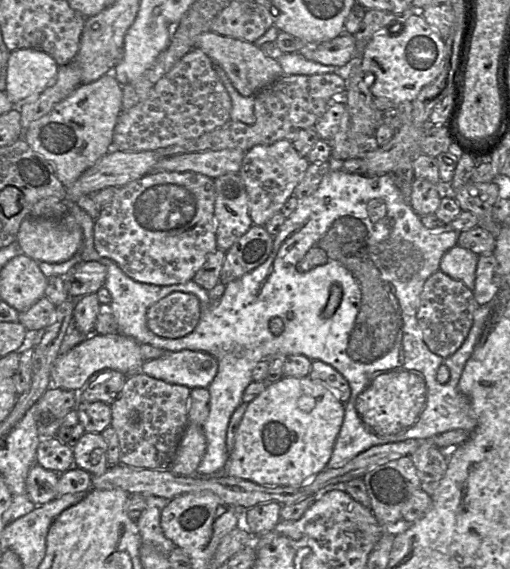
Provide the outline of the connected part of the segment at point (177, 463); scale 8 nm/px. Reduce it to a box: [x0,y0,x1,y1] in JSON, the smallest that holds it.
[170,423,207,476]

